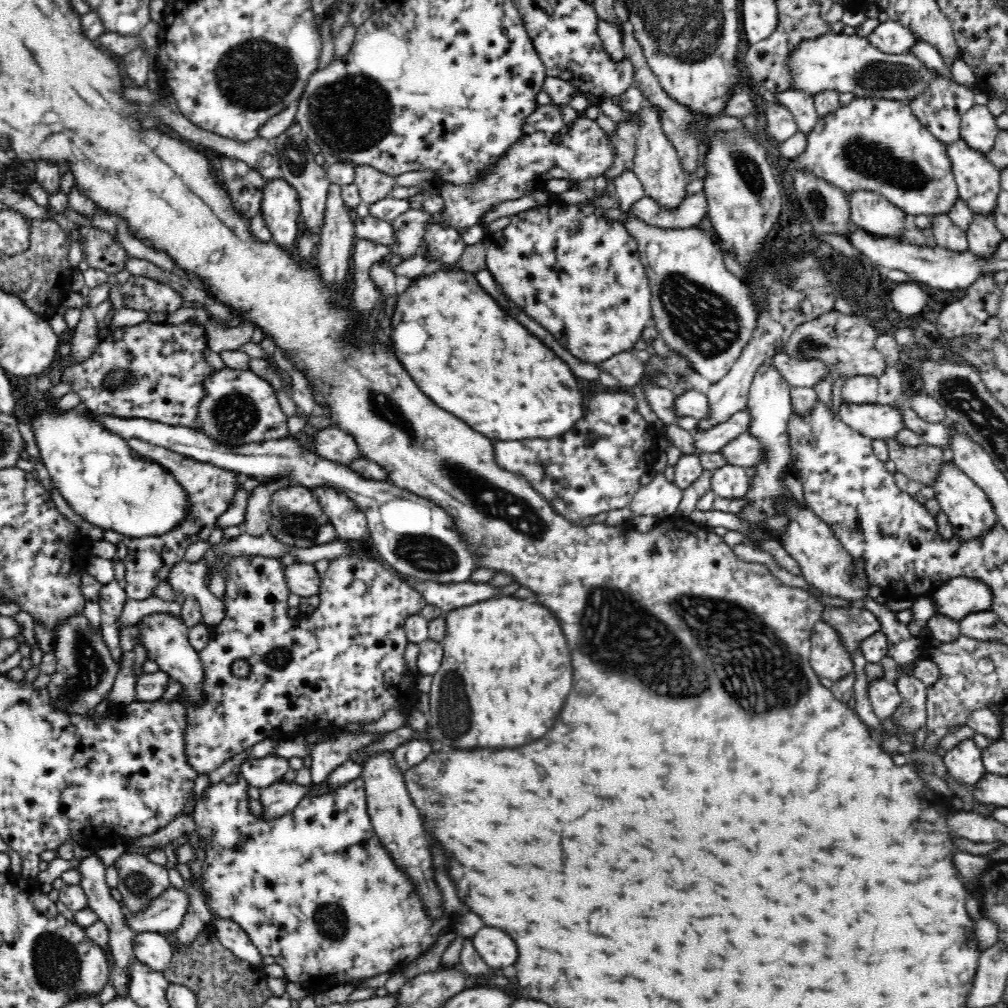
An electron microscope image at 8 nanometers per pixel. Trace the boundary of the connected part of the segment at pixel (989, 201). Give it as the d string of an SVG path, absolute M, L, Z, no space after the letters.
M962 138L944 145L951 162L959 197L966 202L974 214L992 213L1000 192L1001 170L996 168L984 153L970 148Z

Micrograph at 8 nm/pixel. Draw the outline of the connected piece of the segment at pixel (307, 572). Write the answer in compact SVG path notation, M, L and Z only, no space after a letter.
M296 563L290 566L283 566L284 576L288 589L292 594L298 596L316 596L320 593L322 575L310 563Z

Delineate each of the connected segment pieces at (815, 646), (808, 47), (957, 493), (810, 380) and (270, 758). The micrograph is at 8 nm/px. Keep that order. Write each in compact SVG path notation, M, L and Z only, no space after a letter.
M820 620L813 626L809 661L819 677L833 682L844 678L854 670L852 659L832 625Z
M844 33L820 36L803 41L788 61L792 89L814 96L820 91L853 92L854 97L912 100L934 82L931 68L918 61L914 54L885 54L877 50L866 37Z
M944 462L934 482L936 499L959 539L982 539L999 522L988 496L953 462Z
M783 351L766 361L766 365L774 365L786 383L792 387L812 387L824 380L830 371L822 363L822 359L798 359L790 357Z
M270 754L259 759L244 760L239 772L244 780L247 780L249 786L261 789L282 779L288 769L288 759Z

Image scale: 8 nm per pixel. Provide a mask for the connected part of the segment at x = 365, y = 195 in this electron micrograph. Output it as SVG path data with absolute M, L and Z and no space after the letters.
M355 165L355 181L362 202L367 205L386 198L394 187L394 177L370 165Z

